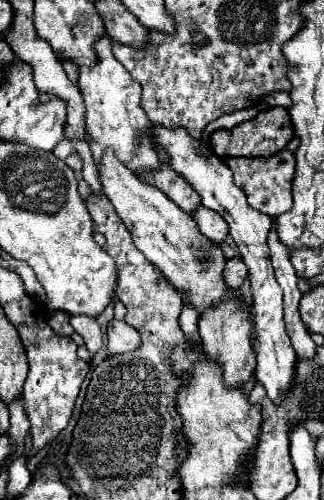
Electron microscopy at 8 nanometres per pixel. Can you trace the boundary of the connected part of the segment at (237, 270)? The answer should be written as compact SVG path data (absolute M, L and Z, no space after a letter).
M236 255L234 259L228 259L226 265L224 265L224 283L230 287L230 289L238 289L242 285L242 281L246 279L246 265L242 263L242 259Z

